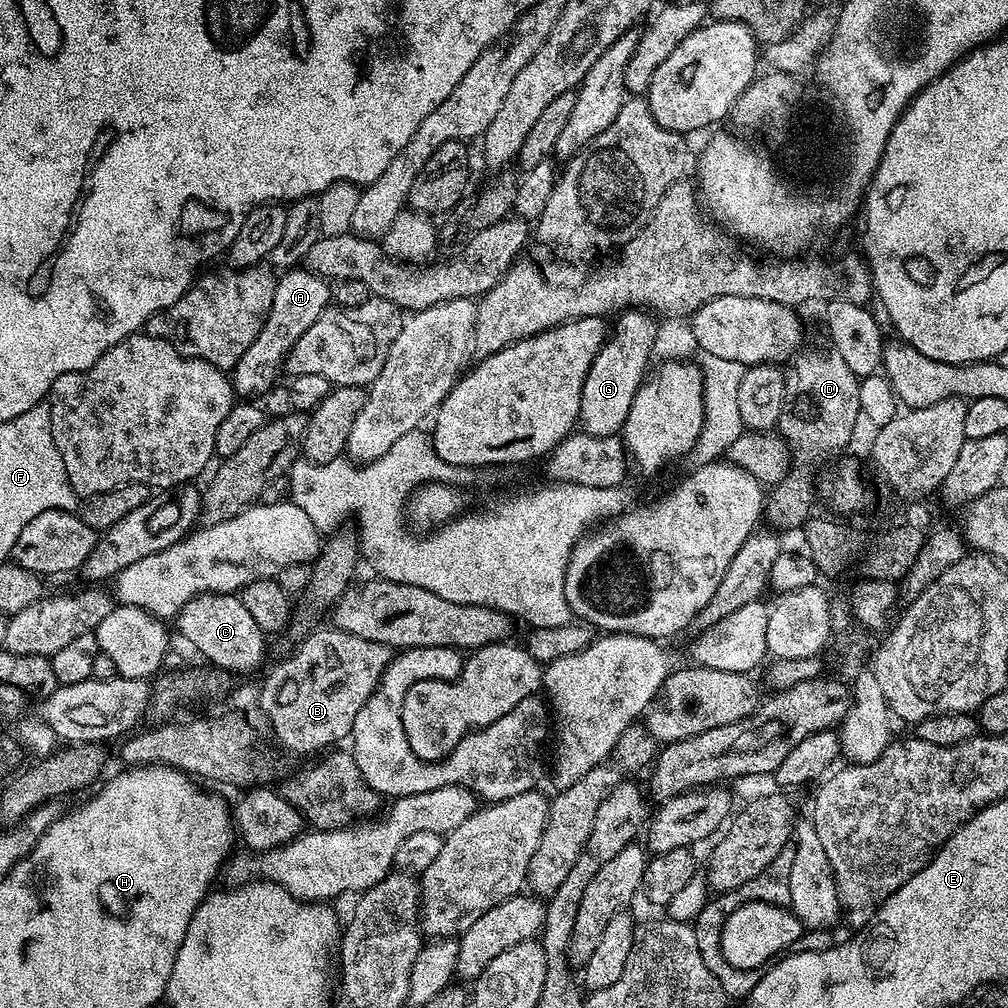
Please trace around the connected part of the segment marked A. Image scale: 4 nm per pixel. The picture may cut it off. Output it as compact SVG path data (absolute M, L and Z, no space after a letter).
M297 266L279 273L274 302L270 302L270 314L258 330L258 338L250 342L250 350L238 358L235 368L231 369L230 379L235 395L240 398L260 398L268 393L277 383L276 375L281 375L284 359L289 350L318 322L321 314L330 307L332 288L329 281L319 276L316 272L308 271L307 267Z

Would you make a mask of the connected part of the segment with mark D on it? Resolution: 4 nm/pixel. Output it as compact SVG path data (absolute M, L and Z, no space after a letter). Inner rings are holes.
M801 347L787 361L784 368L786 394L782 402L782 414L778 434L786 441L790 453L790 467L777 484L771 485L766 496L763 519L769 520L771 527L803 529L812 512L812 499L816 490L812 486L812 471L820 464L824 451L831 440L841 440L848 444L856 432L856 423L862 420L859 406L859 386L861 377L846 366L842 354L832 351L831 347Z

